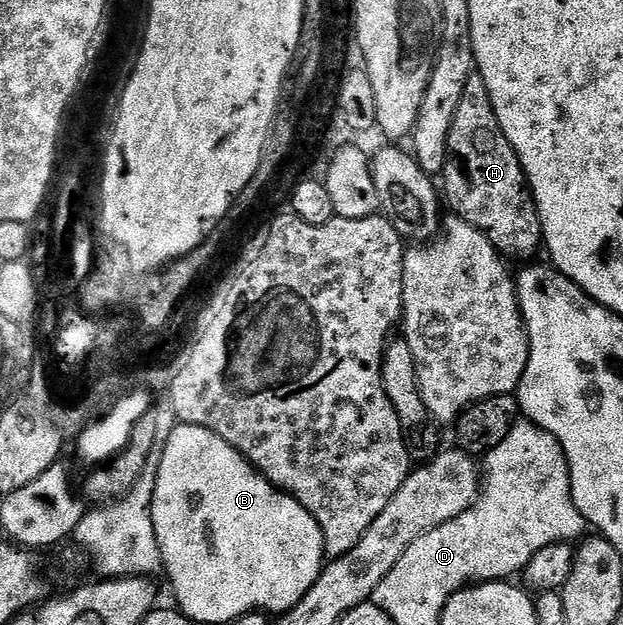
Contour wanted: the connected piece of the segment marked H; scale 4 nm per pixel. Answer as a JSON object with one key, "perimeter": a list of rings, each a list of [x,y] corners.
{"perimeter":[[[472,74],[465,86],[465,94],[461,94],[461,106],[457,106],[453,126],[447,135],[447,151],[450,159],[459,163],[471,187],[468,192],[456,194],[454,211],[481,230],[504,257],[531,256],[538,248],[540,251],[543,227],[539,211],[535,209],[534,199],[527,198],[523,204],[519,197],[525,192],[523,168],[509,138],[505,138],[503,127],[497,122],[489,90],[477,74]]]}

